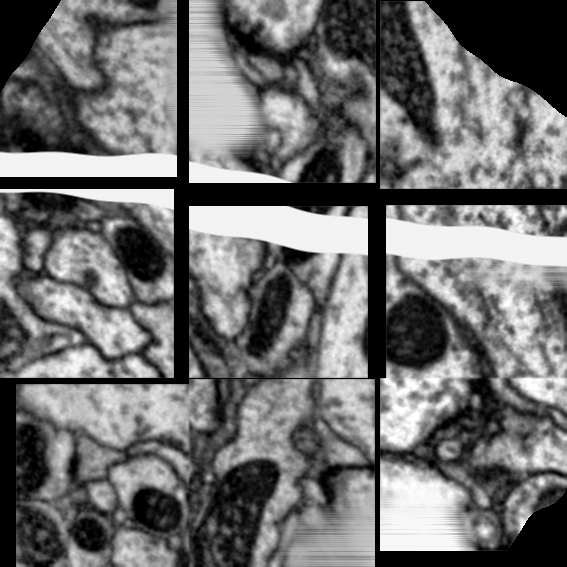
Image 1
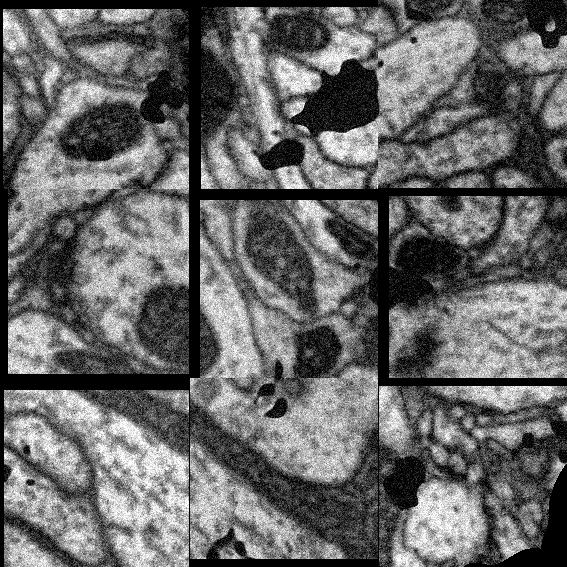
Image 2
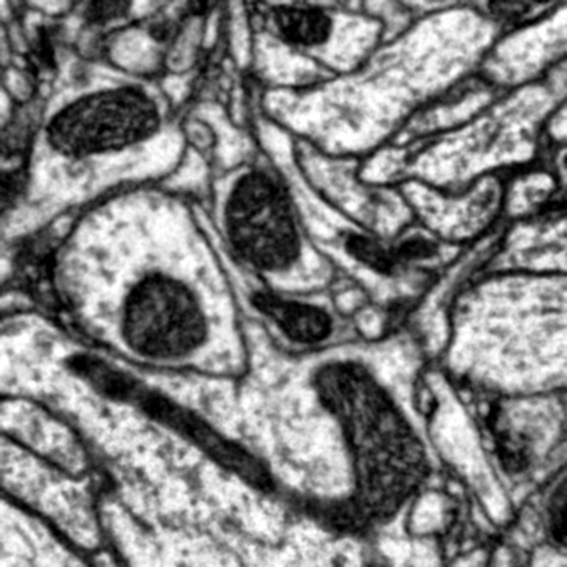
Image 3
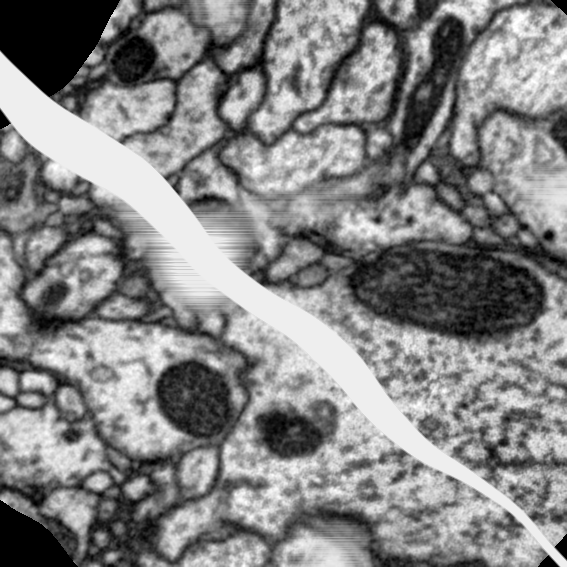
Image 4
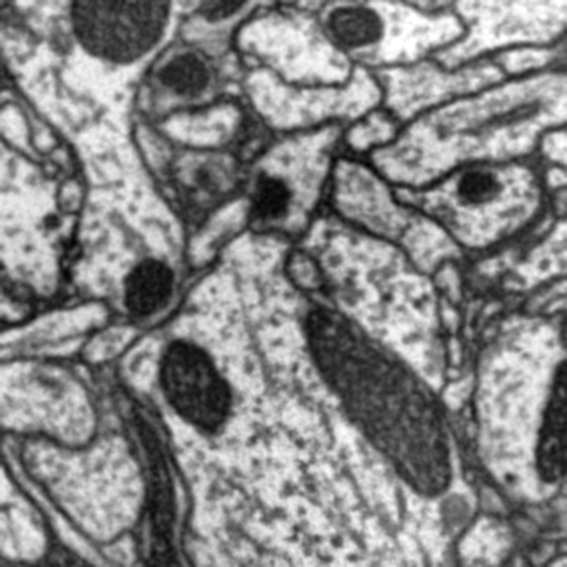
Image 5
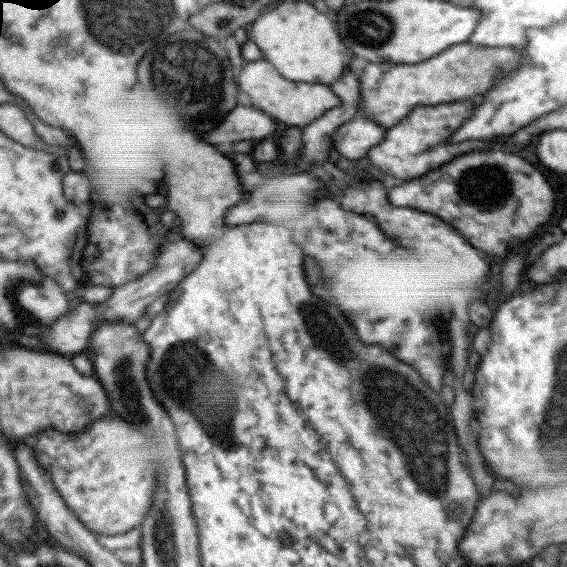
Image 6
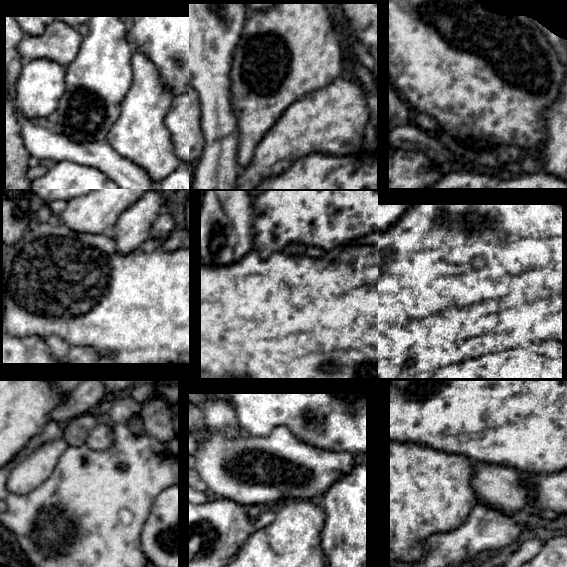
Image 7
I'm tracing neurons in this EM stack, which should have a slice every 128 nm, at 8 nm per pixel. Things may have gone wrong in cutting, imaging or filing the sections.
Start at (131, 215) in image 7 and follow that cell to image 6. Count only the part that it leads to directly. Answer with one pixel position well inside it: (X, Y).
(244, 124)

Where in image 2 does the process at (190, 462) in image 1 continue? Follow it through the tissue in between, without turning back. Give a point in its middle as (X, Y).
(293, 79)

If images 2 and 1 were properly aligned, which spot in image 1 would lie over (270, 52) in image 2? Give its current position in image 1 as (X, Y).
(185, 506)

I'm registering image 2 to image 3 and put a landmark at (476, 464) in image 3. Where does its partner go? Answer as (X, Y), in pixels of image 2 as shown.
(476, 472)

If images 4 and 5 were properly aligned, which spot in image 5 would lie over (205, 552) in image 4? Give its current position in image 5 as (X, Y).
(42, 404)

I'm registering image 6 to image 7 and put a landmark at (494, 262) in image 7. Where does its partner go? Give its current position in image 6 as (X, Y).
(396, 471)

